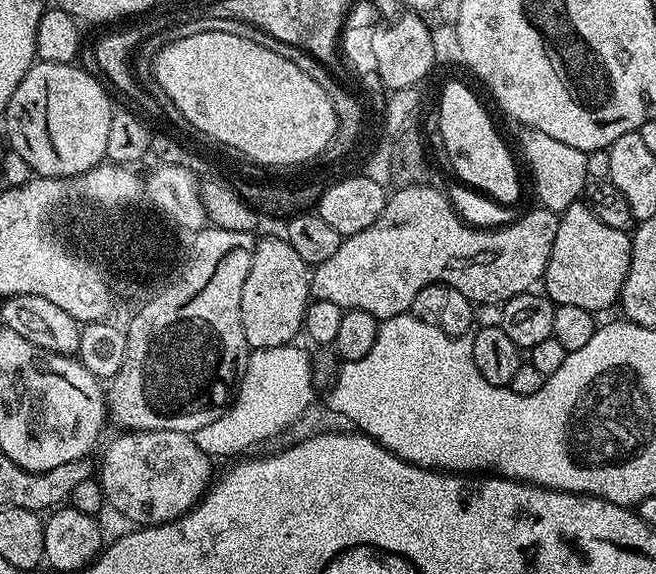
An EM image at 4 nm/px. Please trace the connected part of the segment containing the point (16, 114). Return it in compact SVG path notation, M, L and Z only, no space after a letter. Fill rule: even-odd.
M33 63L27 69L22 82L16 84L14 94L10 94L6 110L2 113L4 132L8 135L7 147L22 154L32 167L33 173L40 178L61 178L60 176L83 177L85 172L97 168L106 160L106 137L110 131L110 118L114 111L109 89L88 72L71 64Z

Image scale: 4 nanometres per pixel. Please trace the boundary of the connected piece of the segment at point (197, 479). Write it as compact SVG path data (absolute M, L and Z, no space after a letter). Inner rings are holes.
M133 432L124 434L104 452L104 461L98 464L98 479L104 491L105 501L112 504L136 526L168 524L185 516L209 491L214 479L213 461L193 442L187 432Z

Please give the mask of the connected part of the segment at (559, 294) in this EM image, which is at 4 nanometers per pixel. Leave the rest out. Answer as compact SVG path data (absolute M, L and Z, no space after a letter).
M584 202L570 205L565 212L559 213L559 217L554 250L550 250L550 262L544 271L543 291L557 306L582 306L582 310L601 314L620 299L620 291L630 270L631 235L606 226L606 222L602 222L602 218L598 218L598 214Z

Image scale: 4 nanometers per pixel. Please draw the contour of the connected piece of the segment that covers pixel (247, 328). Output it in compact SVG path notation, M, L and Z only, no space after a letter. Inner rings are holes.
M268 236L255 241L252 252L249 273L246 275L245 285L241 292L242 330L246 334L249 349L257 348L282 348L293 343L297 335L301 335L304 327L304 315L310 303L310 265L302 262L290 246L287 238L280 240L276 236Z

